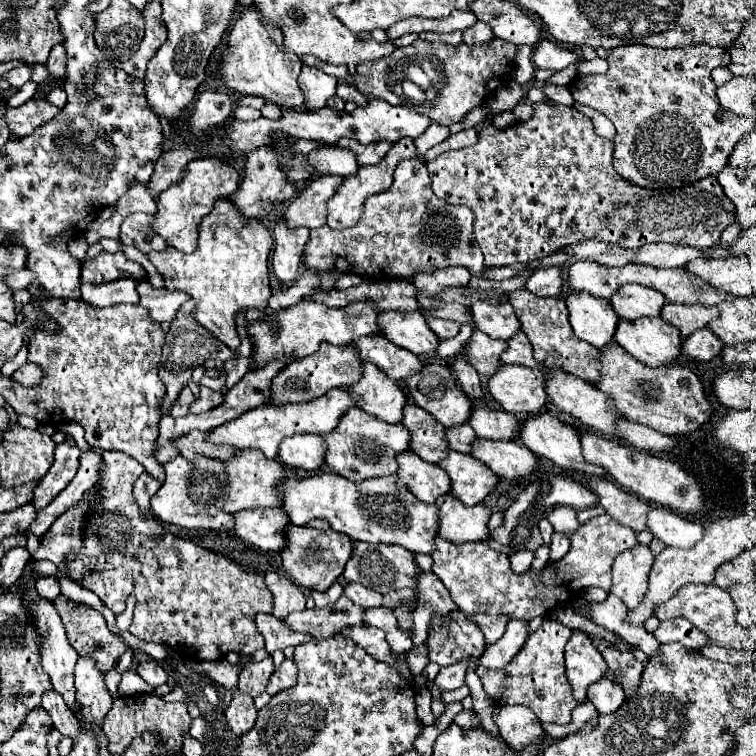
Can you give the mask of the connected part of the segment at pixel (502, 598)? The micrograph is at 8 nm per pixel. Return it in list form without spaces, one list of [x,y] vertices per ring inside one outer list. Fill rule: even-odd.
[[[606,514],[590,518],[580,526],[580,530],[570,538],[570,552],[558,560],[550,562],[544,570],[528,570],[524,574],[514,574],[510,570],[510,560],[506,554],[492,550],[484,542],[464,542],[452,544],[442,538],[434,538],[436,550],[432,556],[432,572],[442,580],[442,584],[452,594],[452,600],[466,614],[508,614],[510,618],[532,620],[536,616],[548,614],[558,602],[566,602],[572,594],[560,594],[560,590],[582,594],[590,586],[610,588],[610,568],[618,554],[638,544],[636,532],[614,522]]]

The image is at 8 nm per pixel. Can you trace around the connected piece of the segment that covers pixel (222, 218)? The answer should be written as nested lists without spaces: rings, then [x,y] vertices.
[[[228,198],[214,202],[214,210],[202,218],[198,230],[198,248],[192,254],[184,254],[168,246],[160,252],[148,252],[146,256],[164,278],[168,290],[186,292],[196,300],[196,322],[212,332],[230,350],[236,350],[240,340],[236,334],[234,316],[242,308],[264,310],[268,304],[268,254],[274,246],[274,240],[262,222],[244,222]]]

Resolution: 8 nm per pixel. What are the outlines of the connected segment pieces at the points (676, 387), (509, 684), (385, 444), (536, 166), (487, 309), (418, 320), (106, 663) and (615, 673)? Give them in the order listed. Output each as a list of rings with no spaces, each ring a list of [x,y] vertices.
[[[610,342],[610,346],[606,348],[598,348],[598,352],[600,378],[592,384],[610,398],[622,418],[646,424],[660,434],[682,436],[696,430],[712,416],[712,404],[704,396],[704,388],[692,370],[680,364],[668,364],[658,368],[644,366],[626,350],[622,350],[622,346],[618,346],[616,342]]]
[[[546,618],[506,668],[492,670],[492,668],[478,666],[476,674],[480,676],[482,686],[486,694],[494,700],[494,704],[500,704],[500,706],[522,704],[534,710],[542,722],[570,724],[572,710],[578,704],[572,696],[572,686],[568,684],[564,674],[564,646],[570,634],[572,630],[568,626]]]
[[[360,408],[348,410],[336,424],[336,430],[322,434],[326,442],[326,464],[328,468],[344,476],[352,482],[364,482],[368,478],[380,478],[380,476],[392,476],[398,468],[394,456],[402,450],[408,450],[408,430],[400,424],[386,424],[382,420],[376,420],[374,416],[366,414]]]
[[[536,102],[534,106],[534,114],[528,122],[516,122],[508,128],[494,128],[492,124],[484,124],[478,132],[478,142],[470,148],[462,148],[462,150],[448,150],[444,154],[440,154],[436,160],[428,160],[426,168],[428,174],[432,178],[432,190],[438,198],[450,202],[450,204],[464,204],[468,208],[474,210],[476,220],[474,220],[474,234],[476,234],[476,242],[482,248],[486,266],[496,268],[496,266],[512,266],[516,262],[532,262],[544,256],[550,256],[554,250],[560,250],[572,242],[580,242],[580,240],[602,240],[608,244],[618,244],[622,248],[640,248],[644,244],[652,244],[652,242],[666,242],[666,244],[680,244],[680,246],[696,246],[698,250],[704,250],[708,246],[716,246],[718,238],[722,234],[722,230],[730,224],[734,224],[736,220],[736,208],[732,206],[732,200],[724,194],[722,186],[718,184],[718,180],[714,176],[710,178],[702,178],[690,186],[684,186],[680,190],[648,190],[648,188],[640,188],[640,186],[632,186],[630,182],[624,182],[624,178],[620,178],[620,174],[614,170],[612,166],[612,152],[614,152],[614,142],[606,140],[602,136],[598,136],[594,132],[594,122],[564,104],[556,104],[556,102]]]
[[[474,302],[470,306],[470,312],[476,328],[490,338],[510,340],[520,330],[514,308],[508,302],[500,302],[500,306],[488,306],[488,302]]]
[[[418,310],[380,312],[378,324],[380,324],[380,334],[384,338],[388,338],[392,344],[406,348],[414,354],[430,354],[438,346],[436,334],[428,328],[426,318]]]
[[[58,596],[58,598],[54,600],[54,604],[56,604],[56,610],[58,610],[58,614],[60,614],[64,626],[66,626],[68,640],[70,640],[70,644],[76,648],[76,652],[78,652],[80,656],[90,656],[90,658],[94,658],[94,660],[96,660],[96,666],[98,666],[102,672],[112,670],[112,666],[114,666],[116,660],[126,652],[128,646],[122,642],[120,636],[116,636],[116,634],[112,634],[112,632],[108,630],[104,616],[102,616],[100,612],[96,612],[94,608],[90,608],[90,606],[84,606],[84,604],[78,604],[78,602],[68,600],[66,596]]]
[[[600,640],[598,652],[602,654],[602,658],[608,664],[606,678],[612,678],[612,682],[620,684],[624,688],[626,696],[636,694],[638,684],[640,684],[640,676],[642,676],[642,670],[644,670],[644,664],[638,662],[630,652],[620,652],[608,640]]]

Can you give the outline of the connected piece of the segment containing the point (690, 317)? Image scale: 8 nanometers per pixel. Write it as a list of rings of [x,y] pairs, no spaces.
[[[668,302],[662,308],[662,318],[670,324],[674,324],[680,330],[680,336],[686,338],[692,332],[706,328],[712,318],[716,318],[718,308],[716,306],[684,306],[684,304],[672,304]]]

